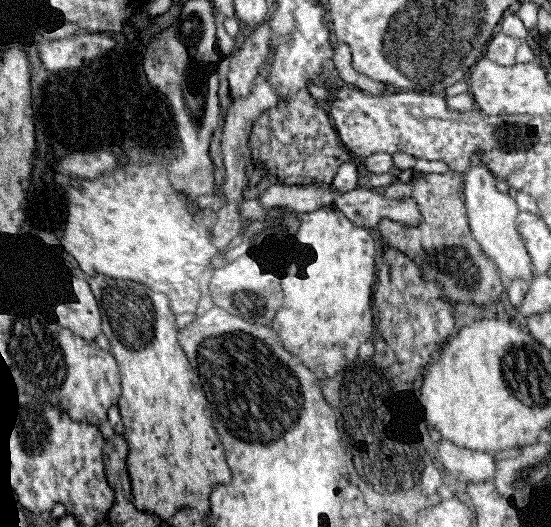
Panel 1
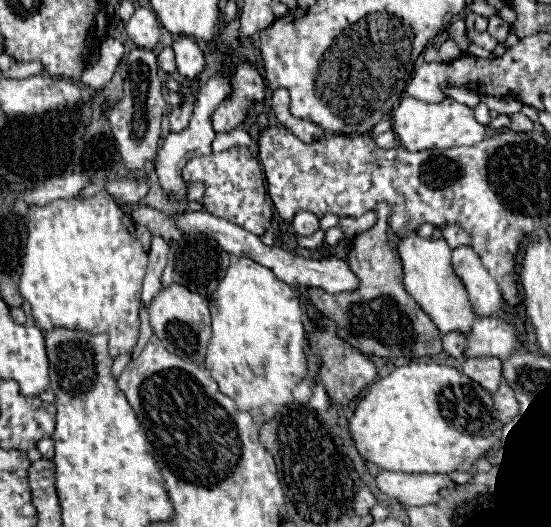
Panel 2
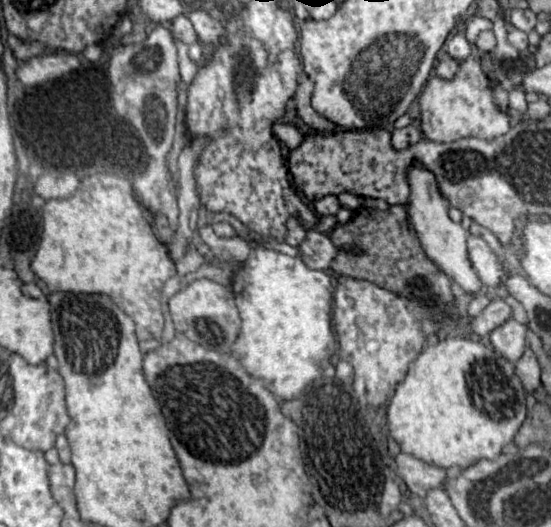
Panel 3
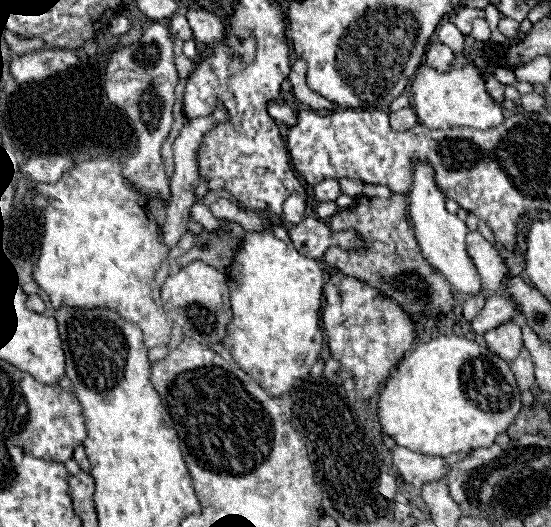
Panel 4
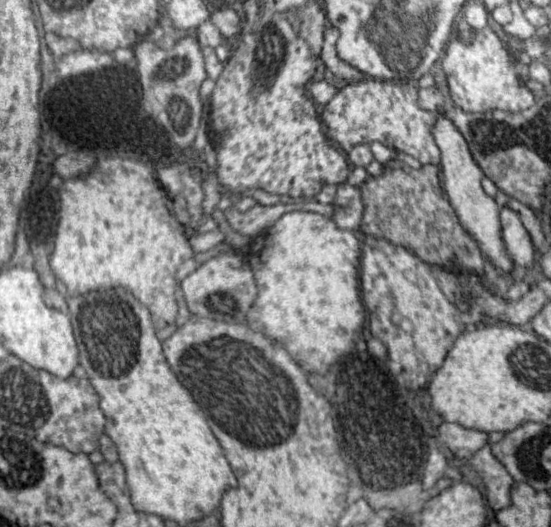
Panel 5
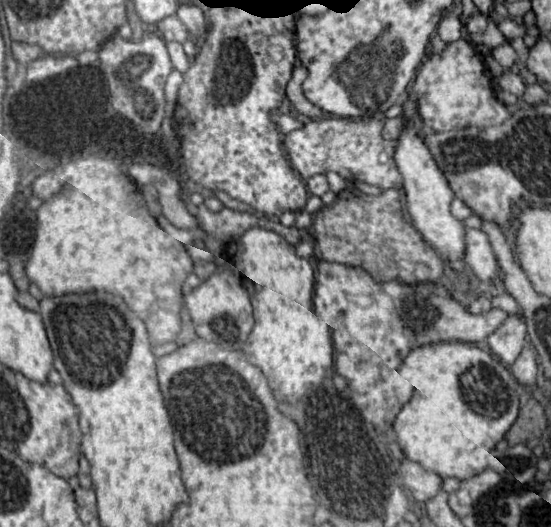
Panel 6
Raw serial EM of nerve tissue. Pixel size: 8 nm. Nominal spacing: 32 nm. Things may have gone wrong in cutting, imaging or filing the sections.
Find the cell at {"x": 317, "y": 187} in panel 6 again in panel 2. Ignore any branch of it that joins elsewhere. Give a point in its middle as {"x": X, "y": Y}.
{"x": 305, "y": 224}

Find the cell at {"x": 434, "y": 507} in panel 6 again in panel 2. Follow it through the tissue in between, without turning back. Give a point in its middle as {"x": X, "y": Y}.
{"x": 430, "y": 524}

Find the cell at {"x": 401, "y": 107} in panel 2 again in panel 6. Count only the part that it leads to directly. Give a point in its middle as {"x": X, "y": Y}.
{"x": 455, "y": 90}

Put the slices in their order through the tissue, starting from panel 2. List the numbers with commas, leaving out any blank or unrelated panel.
2, 1, 4, 3, 5, 6

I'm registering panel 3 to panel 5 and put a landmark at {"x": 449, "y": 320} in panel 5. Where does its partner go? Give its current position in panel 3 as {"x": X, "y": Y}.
{"x": 413, "y": 335}

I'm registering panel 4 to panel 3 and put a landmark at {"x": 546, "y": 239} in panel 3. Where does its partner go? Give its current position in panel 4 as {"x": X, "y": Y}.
{"x": 543, "y": 234}

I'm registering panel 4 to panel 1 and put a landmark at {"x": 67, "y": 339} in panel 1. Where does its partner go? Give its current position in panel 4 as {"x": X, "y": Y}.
{"x": 31, "y": 388}

